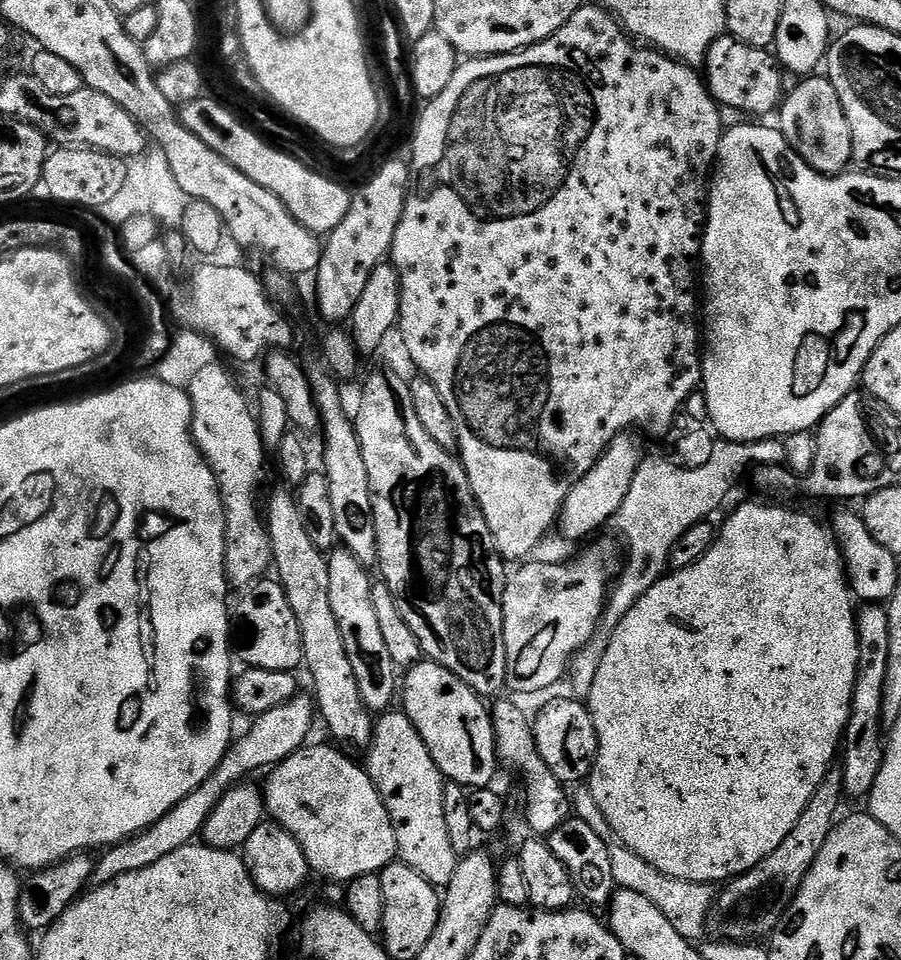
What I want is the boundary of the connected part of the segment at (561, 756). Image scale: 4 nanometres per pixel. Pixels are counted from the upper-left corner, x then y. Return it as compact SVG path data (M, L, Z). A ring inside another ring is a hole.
M579 699L552 700L537 716L534 716L534 735L538 754L542 754L542 762L550 766L550 774L558 778L560 783L571 786L587 781L592 775L592 766L596 762L598 738L594 730L592 714Z

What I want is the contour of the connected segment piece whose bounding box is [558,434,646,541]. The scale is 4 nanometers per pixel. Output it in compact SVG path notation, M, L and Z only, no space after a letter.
M621 434L610 442L607 450L600 455L598 462L584 475L566 494L566 502L560 507L558 532L568 540L587 541L591 532L596 532L604 523L615 521L618 506L626 502L626 494L630 491L630 482L634 482L634 474L641 460L646 455L646 449L640 445L636 434Z

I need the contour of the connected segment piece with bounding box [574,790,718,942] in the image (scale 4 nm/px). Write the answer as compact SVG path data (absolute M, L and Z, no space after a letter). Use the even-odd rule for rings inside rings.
M581 790L577 796L574 796L574 816L575 819L586 822L586 826L590 826L590 830L594 830L594 834L598 834L602 842L606 842L610 854L610 870L614 870L614 878L619 887L634 890L634 894L642 894L642 898L649 900L653 906L658 906L658 910L666 914L670 926L674 926L674 930L678 930L682 938L693 942L700 940L698 938L703 934L704 928L706 932L710 913L718 900L718 892L713 885L670 878L662 874L662 870L654 870L654 866L650 866L646 858L638 858L638 854L634 854L634 850L625 848L618 834L610 830L610 822L606 822L602 810L598 810L598 802L594 802L591 792L587 790Z

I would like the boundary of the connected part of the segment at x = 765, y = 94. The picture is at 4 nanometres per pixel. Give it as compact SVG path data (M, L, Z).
M731 34L719 36L709 46L702 72L706 77L708 91L717 104L725 109L733 108L736 112L749 112L752 115L749 117L752 118L764 118L760 116L767 112L775 113L785 91L784 84L780 81L782 68L775 55L766 48L746 46Z

